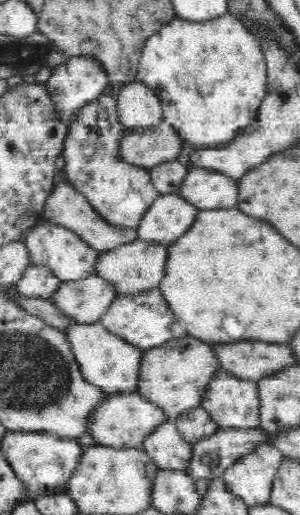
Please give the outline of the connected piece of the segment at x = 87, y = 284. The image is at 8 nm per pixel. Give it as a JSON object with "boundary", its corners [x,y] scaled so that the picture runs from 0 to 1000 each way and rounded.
{"boundary":[[[310,530],[283,542],[210,548],[160,583],[250,629],[307,629],[333,623],[387,577],[377,551]]]}

